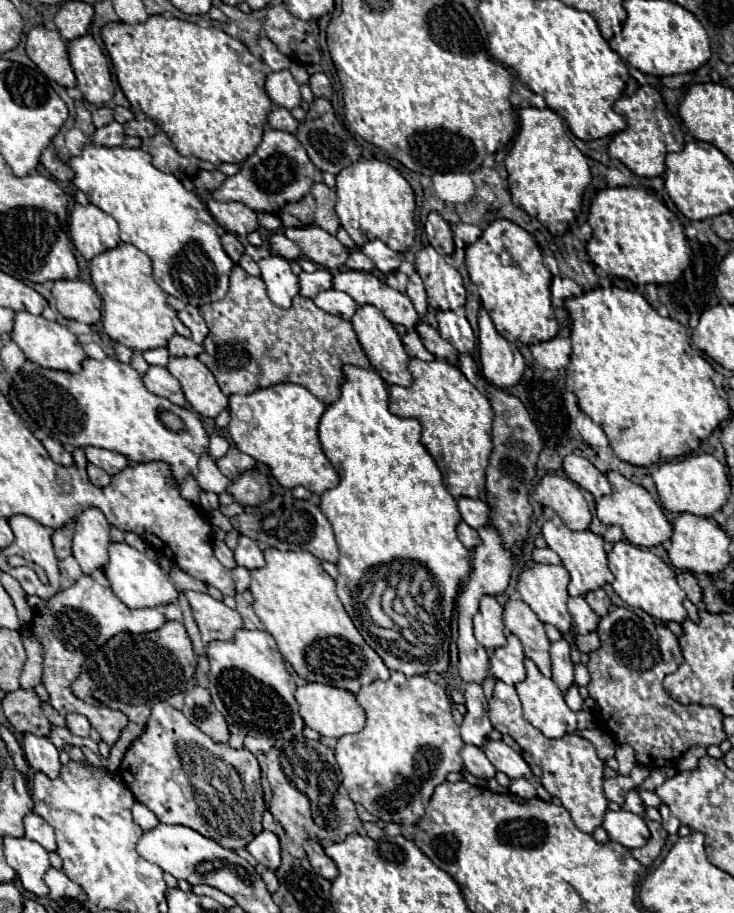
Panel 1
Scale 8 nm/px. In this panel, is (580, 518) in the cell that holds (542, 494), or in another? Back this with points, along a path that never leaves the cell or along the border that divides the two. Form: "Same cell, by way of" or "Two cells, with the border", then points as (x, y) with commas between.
Same cell, by way of (565, 500)

